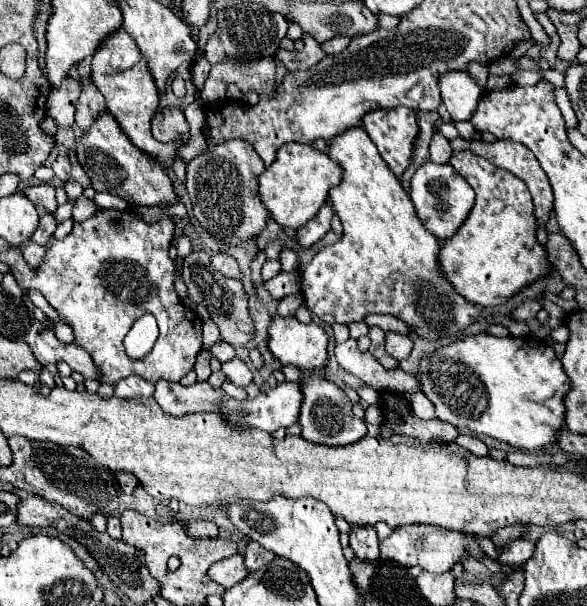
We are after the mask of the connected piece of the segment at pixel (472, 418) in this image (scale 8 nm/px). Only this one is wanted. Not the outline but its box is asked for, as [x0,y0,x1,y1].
[418,334,570,452]

